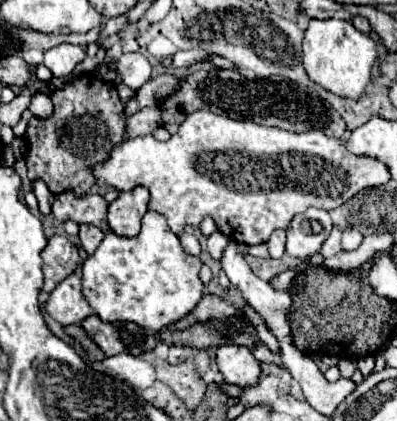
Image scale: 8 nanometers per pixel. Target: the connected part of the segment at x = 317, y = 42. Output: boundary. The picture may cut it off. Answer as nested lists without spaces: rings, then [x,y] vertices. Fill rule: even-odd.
[[[310,20],[304,34],[304,56],[302,64],[312,82],[338,94],[360,98],[364,86],[370,82],[370,72],[376,62],[376,44],[368,34],[358,32],[352,22],[346,20]]]

